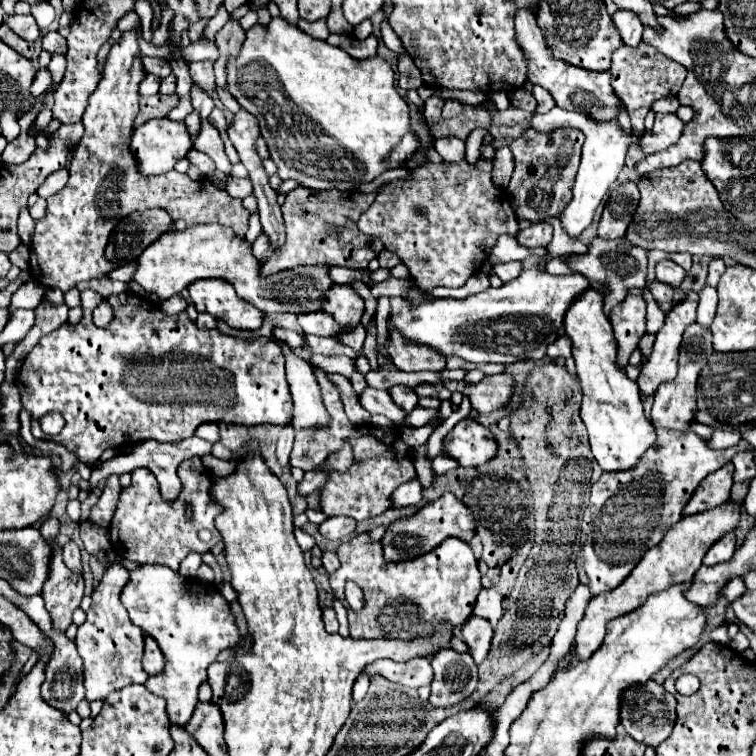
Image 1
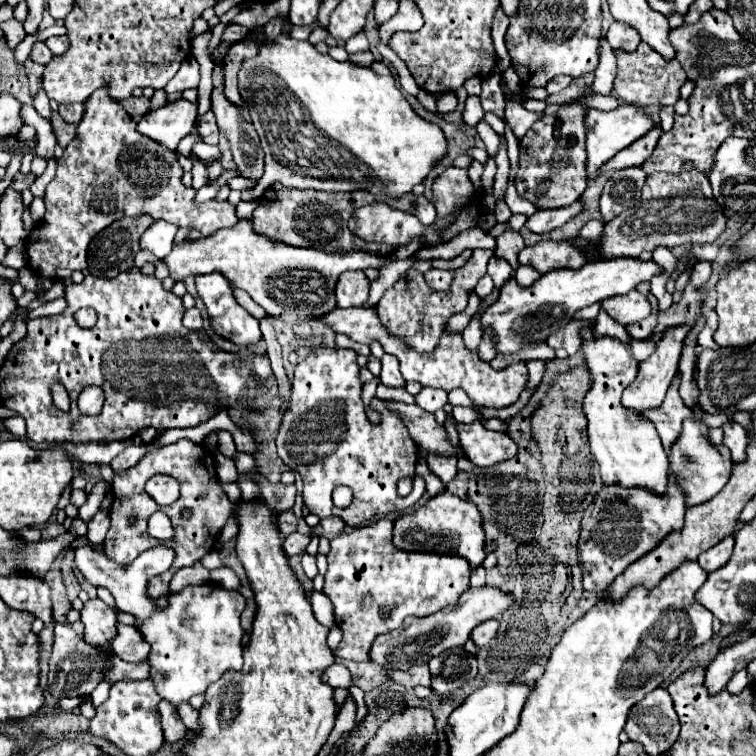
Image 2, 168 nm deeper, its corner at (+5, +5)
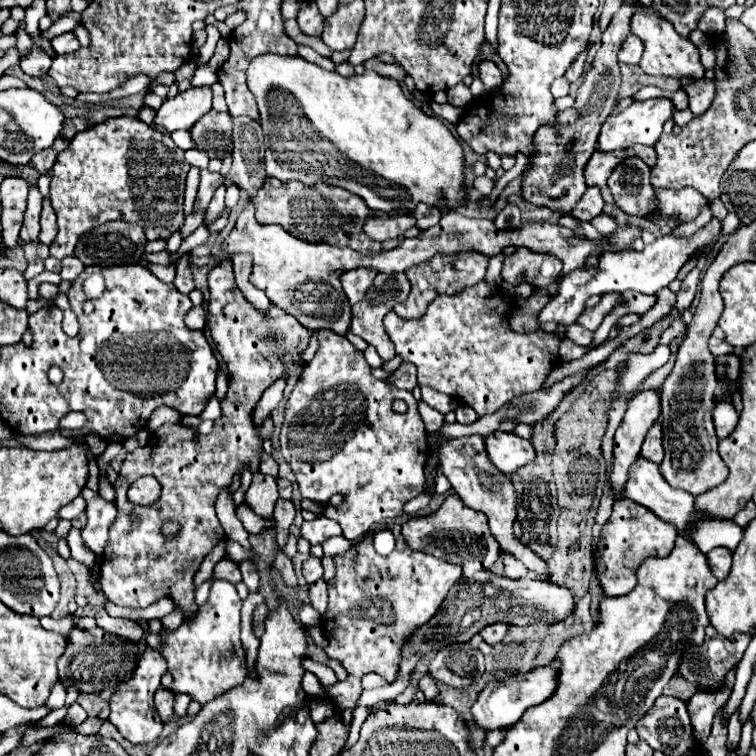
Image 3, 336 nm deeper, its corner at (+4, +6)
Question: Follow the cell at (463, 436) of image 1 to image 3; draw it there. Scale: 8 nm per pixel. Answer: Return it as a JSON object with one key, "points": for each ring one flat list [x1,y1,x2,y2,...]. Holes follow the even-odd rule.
{"points":[[493,432,485,438,485,444,491,462,503,474,513,474,521,466,527,466,535,460,533,444,511,432]]}

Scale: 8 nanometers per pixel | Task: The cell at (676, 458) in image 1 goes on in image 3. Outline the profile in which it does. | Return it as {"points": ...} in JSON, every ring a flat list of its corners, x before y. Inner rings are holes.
{"points":[[617,500,613,504,613,514,603,526,601,544,595,552,595,566,599,574,599,582,609,596,625,596,637,586,637,568,649,556,665,556,673,550,677,528,659,520,645,506,639,506,631,500]]}

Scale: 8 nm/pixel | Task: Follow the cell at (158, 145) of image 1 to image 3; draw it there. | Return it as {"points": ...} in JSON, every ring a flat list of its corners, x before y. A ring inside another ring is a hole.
{"points":[[191,86,189,90,179,92,175,98,165,100,161,104,155,116,155,124,165,126,169,132,179,128,189,130,203,114,211,110,211,98,213,98,211,88]]}

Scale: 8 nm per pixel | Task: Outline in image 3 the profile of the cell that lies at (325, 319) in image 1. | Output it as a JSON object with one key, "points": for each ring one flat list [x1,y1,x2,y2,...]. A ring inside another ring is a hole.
{"points":[[485,280,475,284,473,288,463,288,463,292,455,296,437,296,425,316,417,320,405,320,395,312,385,316,385,328,395,344,395,352,405,360,417,366,417,380,419,386,431,386,443,394,449,394,463,404,471,406,479,416,497,412,505,402,511,398,539,390,559,360,559,344,561,338,557,332,515,332,509,328,511,310,515,308,515,300,503,302,501,286,489,286]]}

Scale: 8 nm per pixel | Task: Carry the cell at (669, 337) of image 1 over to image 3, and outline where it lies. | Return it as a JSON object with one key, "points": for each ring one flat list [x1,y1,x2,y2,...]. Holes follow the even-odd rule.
{"points":[[647,390,647,392,639,392,633,400,629,400,629,408,627,414,621,422,621,426,615,432,615,444,613,444,613,464,611,464,611,472,609,472,609,482,611,482,611,492,615,500,625,498,625,480,629,478,629,468,633,464,633,460,637,460,639,452,641,452,641,444,649,432,649,428,657,422,661,412,661,404,659,404,659,394,655,390]]}

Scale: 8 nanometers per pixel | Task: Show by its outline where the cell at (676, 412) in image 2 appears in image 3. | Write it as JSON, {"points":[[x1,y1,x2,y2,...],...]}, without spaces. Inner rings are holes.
{"points":[[659,422,649,430,649,434,643,442,643,448,641,448,641,456,645,456,647,460,653,460,655,464,661,464,663,446,661,446,661,424]]}

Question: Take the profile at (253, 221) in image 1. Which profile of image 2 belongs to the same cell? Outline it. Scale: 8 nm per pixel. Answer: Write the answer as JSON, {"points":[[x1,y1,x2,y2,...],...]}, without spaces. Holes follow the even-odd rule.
{"points":[[278,35,274,41,264,41,256,57,244,61,238,73,238,89,242,89,266,155,264,175,252,189,253,197,262,197,272,183,330,193,366,189,374,195,388,193,390,197,400,197,410,193,446,153,442,129,414,113,400,89,396,89,390,69,380,61,368,67,352,61,334,61,328,53,320,53,310,41]]}

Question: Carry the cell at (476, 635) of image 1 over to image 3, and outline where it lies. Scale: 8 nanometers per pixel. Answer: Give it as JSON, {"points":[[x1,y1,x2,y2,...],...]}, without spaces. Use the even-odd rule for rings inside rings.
{"points":[[495,622,495,624,491,624,491,626,485,626,483,630,481,630,481,636,483,636,483,640,487,642,487,644,499,644,503,638,505,638,505,634,507,634,507,624,503,624,503,622]]}

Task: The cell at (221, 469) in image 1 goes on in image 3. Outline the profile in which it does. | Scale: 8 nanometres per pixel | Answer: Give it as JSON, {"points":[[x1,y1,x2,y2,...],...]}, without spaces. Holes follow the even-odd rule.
{"points":[[279,498,273,516,275,516,275,522,277,522,277,526,275,526,275,530,277,530,277,544,281,548,285,548,287,536,289,536,289,526,295,520,295,506,293,506,293,502]]}

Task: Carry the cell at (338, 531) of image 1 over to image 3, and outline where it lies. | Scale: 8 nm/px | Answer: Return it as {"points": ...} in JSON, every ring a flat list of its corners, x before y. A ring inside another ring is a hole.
{"points":[[319,516,313,522,303,522,301,526,301,538,309,544,323,544,331,536,341,536,341,526,325,516]]}

